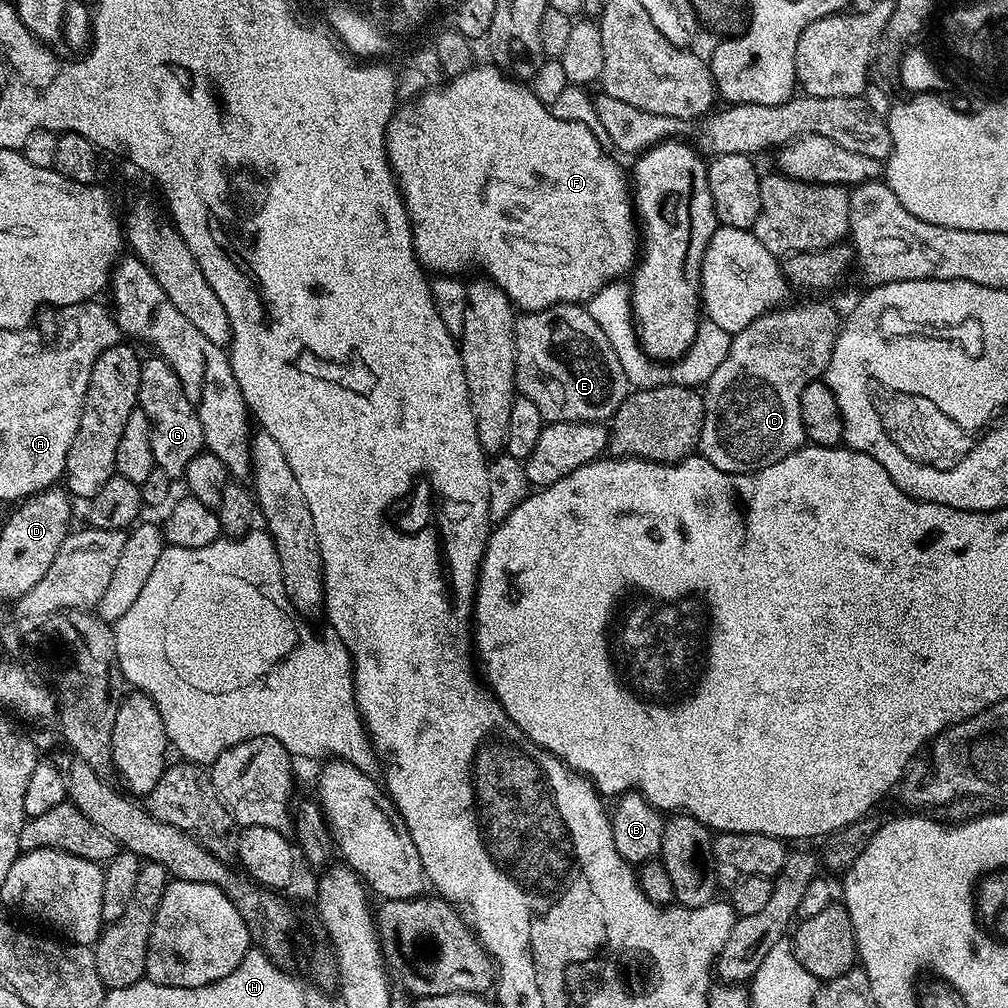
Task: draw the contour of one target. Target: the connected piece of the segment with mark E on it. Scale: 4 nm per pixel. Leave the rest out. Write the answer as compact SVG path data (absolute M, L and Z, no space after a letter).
M556 304L540 312L524 312L516 320L516 386L519 395L530 398L546 422L590 422L599 424L611 421L618 406L630 391L622 362L610 346L610 338L602 334L602 326L594 322L587 307L578 304Z

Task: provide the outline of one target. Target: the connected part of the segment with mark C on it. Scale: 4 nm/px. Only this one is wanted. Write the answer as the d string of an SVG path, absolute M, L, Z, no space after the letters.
M800 304L797 308L788 307L789 306L781 306L774 308L771 312L767 312L762 318L750 322L750 326L746 326L746 330L735 333L735 335L732 336L732 345L726 354L726 358L722 362L722 366L718 366L718 370L714 370L714 374L708 379L708 383L703 385L704 417L702 418L702 430L700 431L698 452L699 455L707 458L714 466L718 466L718 470L722 470L723 472L757 472L766 466L774 466L774 462L786 458L786 454L797 452L799 448L804 447L806 443L800 406L802 402L802 390L806 390L806 386L812 380L821 379L824 371L828 369L830 354L834 350L834 342L836 341L837 334L840 333L842 320L839 315L836 317L835 310L828 304Z

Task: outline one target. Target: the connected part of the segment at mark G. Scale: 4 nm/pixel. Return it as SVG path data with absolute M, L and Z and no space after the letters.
M149 355L140 365L140 381L138 382L138 406L150 418L152 427L152 449L156 459L156 467L166 470L173 478L183 477L195 456L205 451L202 422L198 422L198 414L186 396L186 390L180 385L178 374L162 357Z

